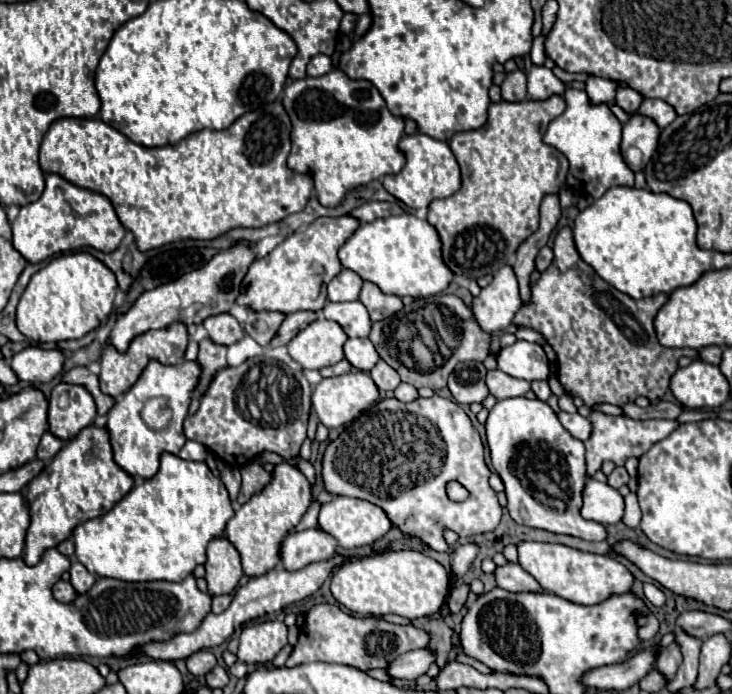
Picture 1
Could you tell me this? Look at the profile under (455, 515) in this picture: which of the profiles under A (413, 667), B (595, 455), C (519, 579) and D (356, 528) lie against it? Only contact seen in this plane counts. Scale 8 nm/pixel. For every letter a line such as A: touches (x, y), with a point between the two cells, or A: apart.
A: apart
B: apart
C: apart
D: touches (369, 502)

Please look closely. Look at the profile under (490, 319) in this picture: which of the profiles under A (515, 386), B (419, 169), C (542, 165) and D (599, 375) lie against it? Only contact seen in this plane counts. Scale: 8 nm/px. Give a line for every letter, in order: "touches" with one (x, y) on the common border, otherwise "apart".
A: apart
B: apart
C: touches (501, 267)
D: touches (516, 314)

